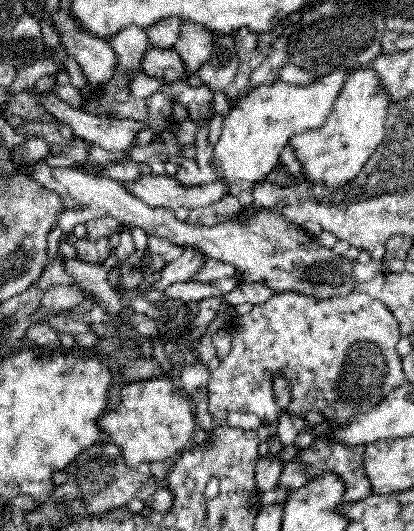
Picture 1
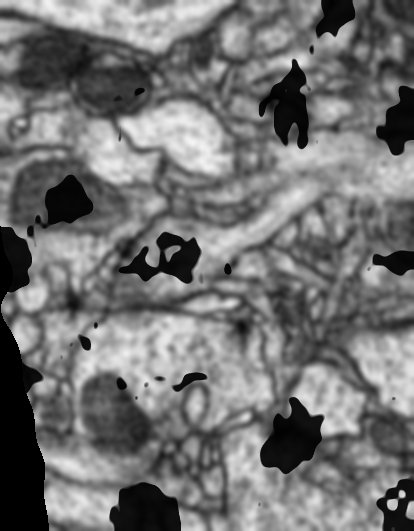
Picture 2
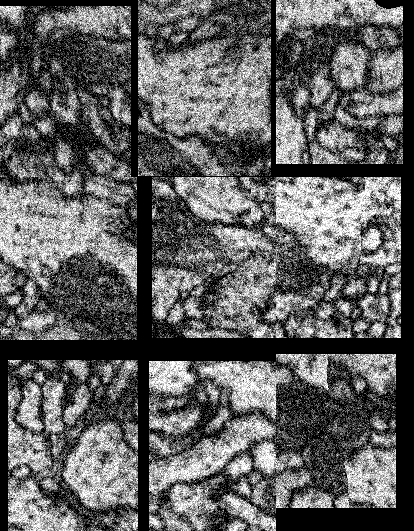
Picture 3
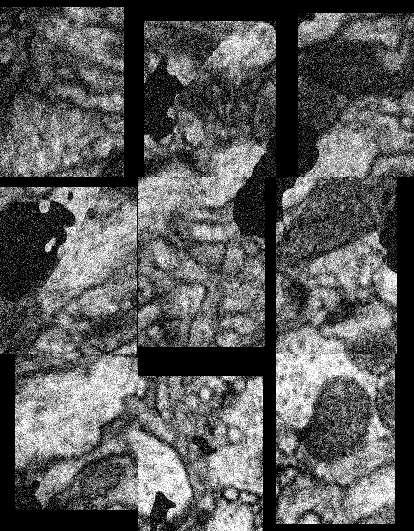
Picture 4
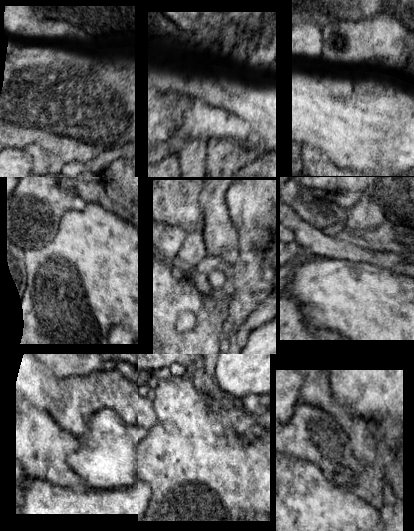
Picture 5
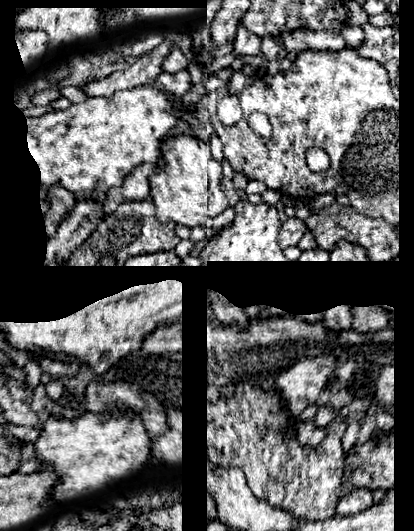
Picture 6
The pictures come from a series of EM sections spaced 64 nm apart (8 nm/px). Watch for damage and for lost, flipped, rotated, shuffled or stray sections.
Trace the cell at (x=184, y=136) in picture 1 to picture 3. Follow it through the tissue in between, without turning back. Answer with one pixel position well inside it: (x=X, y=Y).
(x=352, y=145)

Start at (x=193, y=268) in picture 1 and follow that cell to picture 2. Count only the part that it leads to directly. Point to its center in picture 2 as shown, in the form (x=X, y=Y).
(x=281, y=260)

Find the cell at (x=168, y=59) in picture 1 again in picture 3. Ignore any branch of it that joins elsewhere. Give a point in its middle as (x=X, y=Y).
(x=387, y=69)

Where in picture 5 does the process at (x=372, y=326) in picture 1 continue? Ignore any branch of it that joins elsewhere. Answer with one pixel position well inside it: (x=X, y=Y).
(x=105, y=267)

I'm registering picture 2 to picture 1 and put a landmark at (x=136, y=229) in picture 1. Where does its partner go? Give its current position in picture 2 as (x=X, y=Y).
(x=307, y=211)

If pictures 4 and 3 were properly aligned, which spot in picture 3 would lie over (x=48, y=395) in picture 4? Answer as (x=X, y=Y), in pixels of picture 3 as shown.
(x=197, y=67)

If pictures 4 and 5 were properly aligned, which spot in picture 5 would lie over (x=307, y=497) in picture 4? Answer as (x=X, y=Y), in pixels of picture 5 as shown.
(x=110, y=392)

